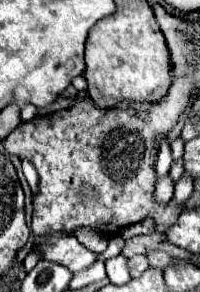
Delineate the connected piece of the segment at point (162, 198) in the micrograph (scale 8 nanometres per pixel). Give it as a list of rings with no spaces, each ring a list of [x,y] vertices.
[[[169,176],[159,178],[157,186],[155,186],[155,202],[159,204],[167,204],[173,198],[173,182]]]

